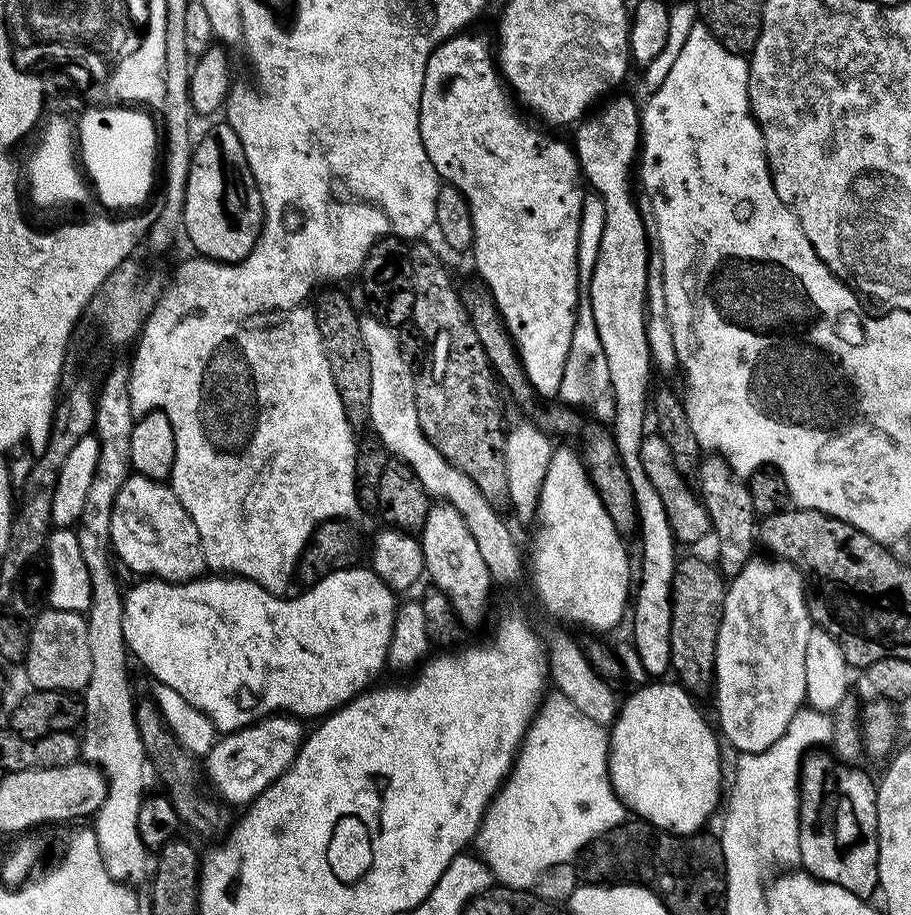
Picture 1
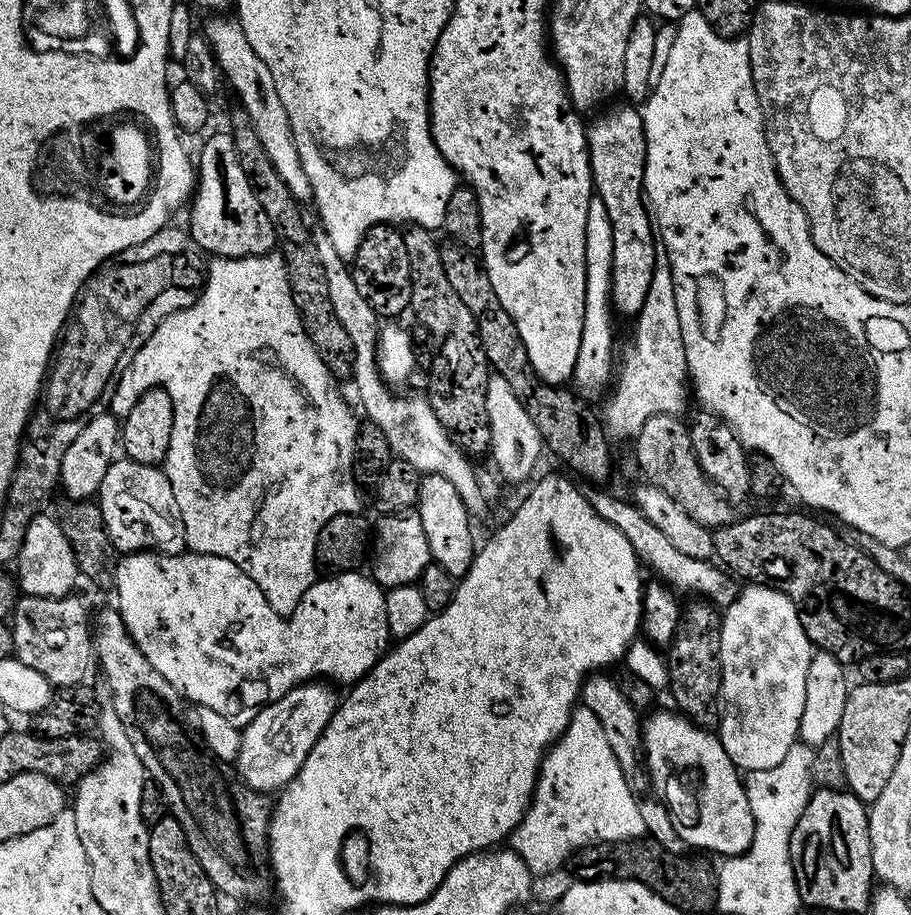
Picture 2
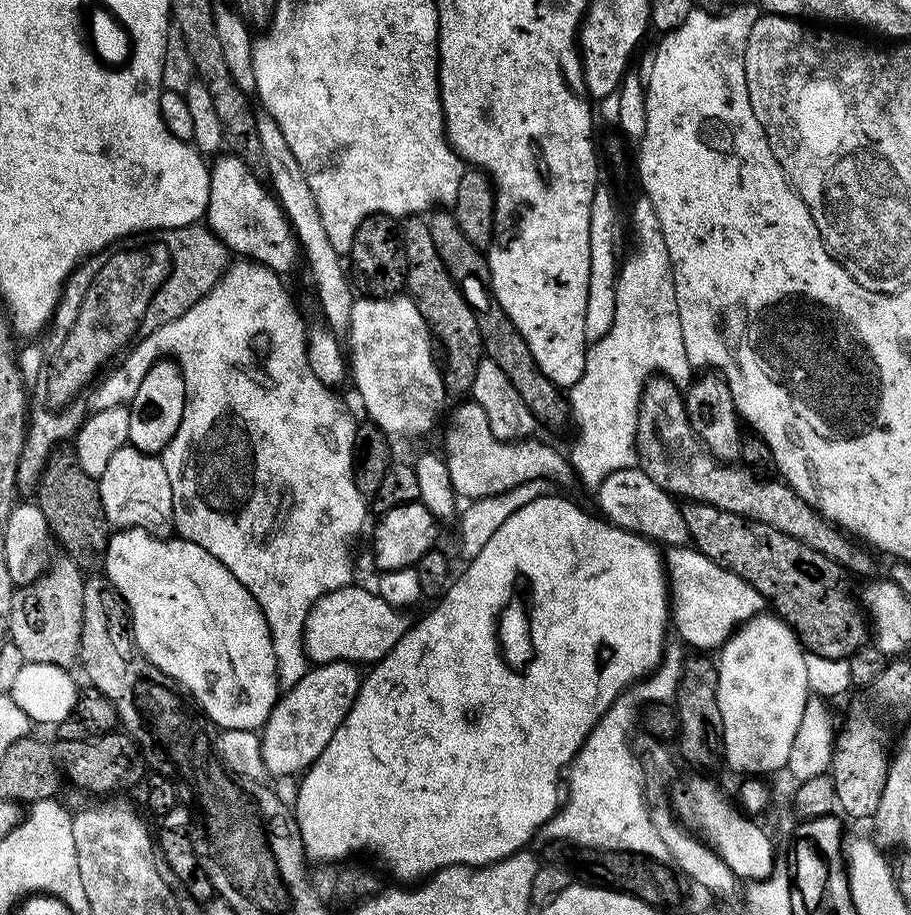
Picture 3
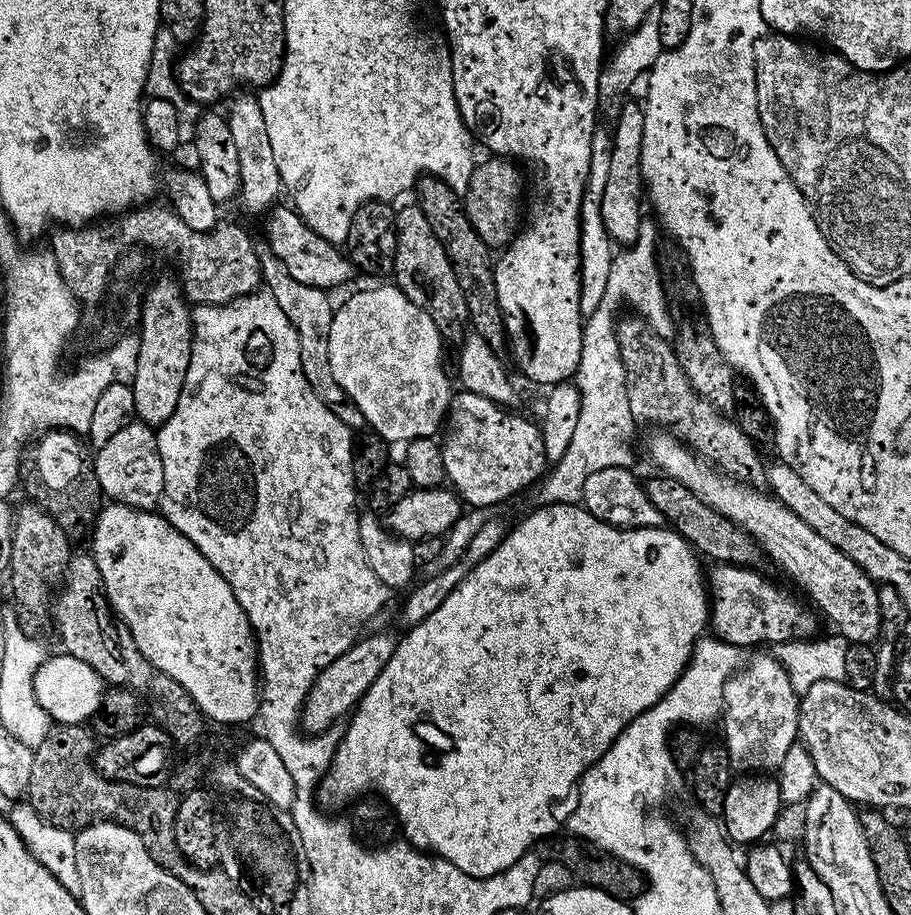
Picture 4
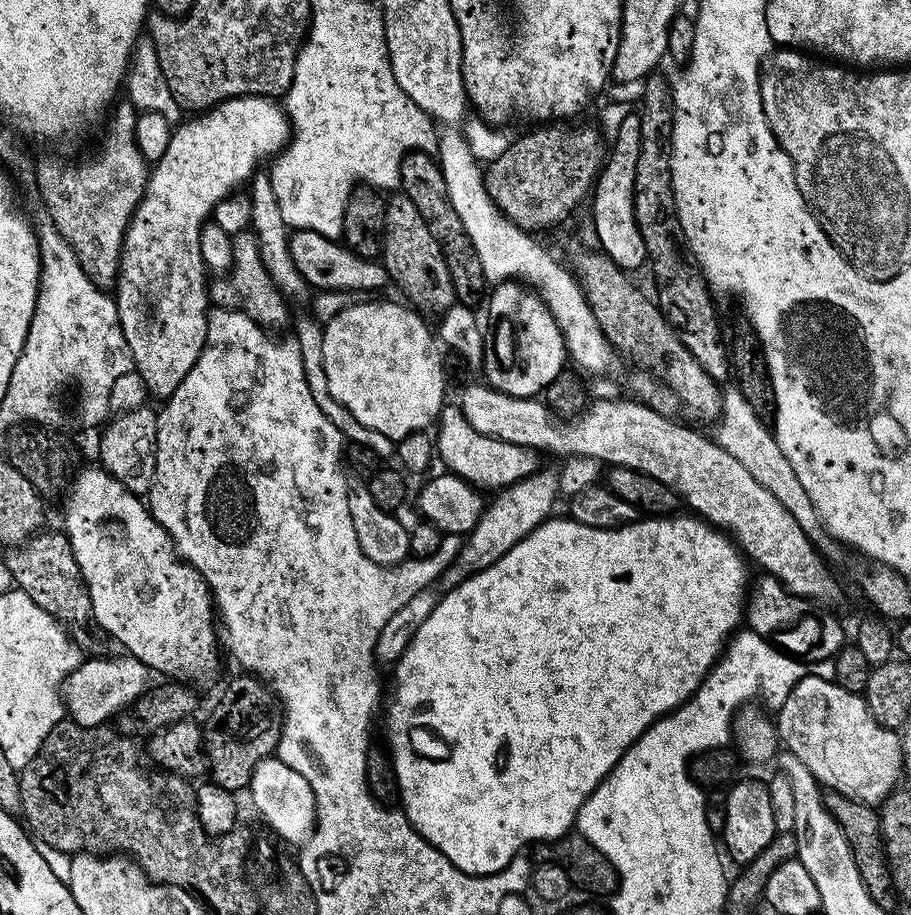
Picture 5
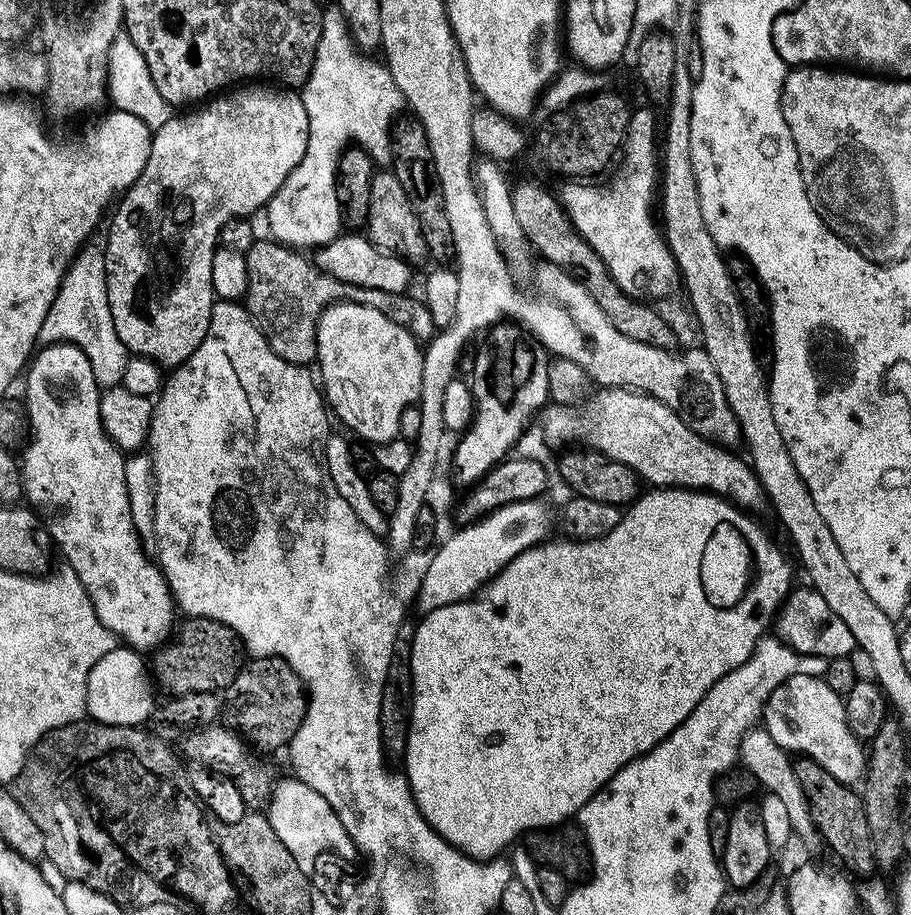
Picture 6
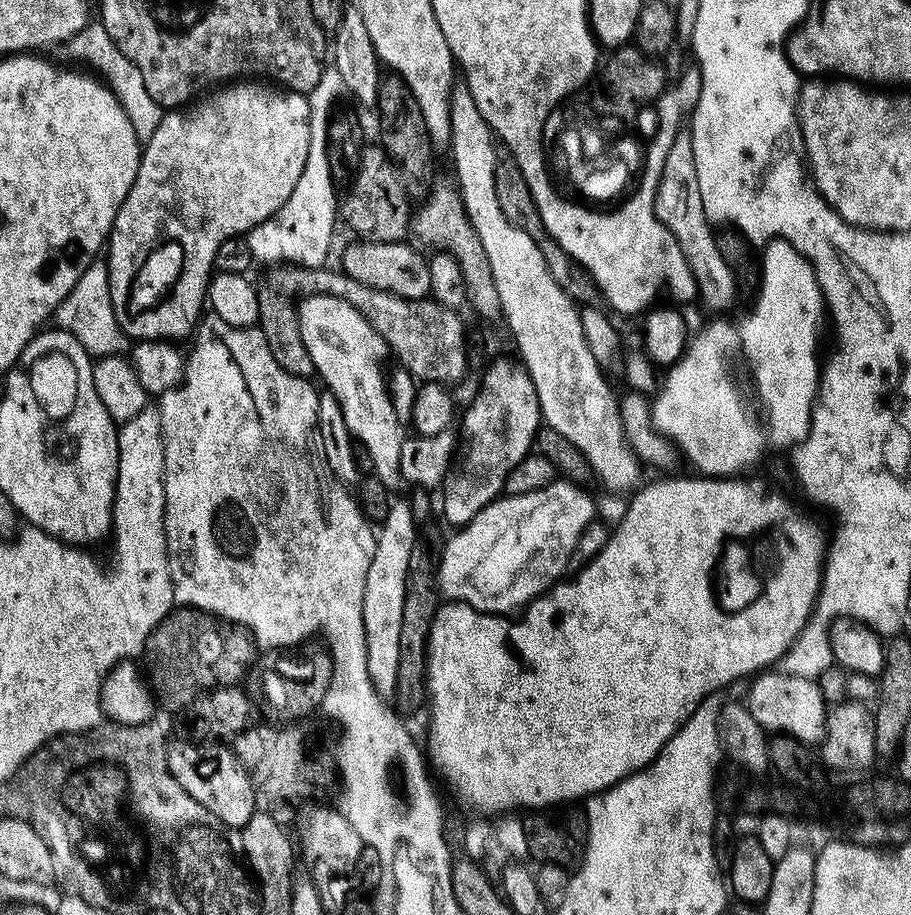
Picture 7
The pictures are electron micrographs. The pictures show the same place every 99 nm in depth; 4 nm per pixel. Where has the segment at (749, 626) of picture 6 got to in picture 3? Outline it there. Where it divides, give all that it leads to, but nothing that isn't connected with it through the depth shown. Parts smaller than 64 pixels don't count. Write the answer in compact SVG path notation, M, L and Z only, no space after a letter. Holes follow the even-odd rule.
M549 494L542 498L534 498L534 502L522 506L522 510L514 510L514 514L510 514L510 518L506 518L506 522L502 522L502 526L498 526L498 530L494 530L494 535L491 536L490 542L486 542L486 546L482 546L482 551L475 558L467 561L466 567L468 569L457 580L455 577L443 595L435 601L436 609L426 613L417 624L415 621L409 627L408 633L382 659L377 660L367 669L366 675L360 681L358 694L354 698L354 706L350 706L346 718L342 718L342 726L338 726L338 730L334 730L334 738L330 738L330 742L326 742L326 750L322 750L322 754L318 754L315 762L299 777L299 780L301 779L300 789L296 792L296 804L294 800L294 815L296 825L300 828L300 838L304 843L304 854L309 861L342 860L338 862L344 862L348 860L346 858L351 852L373 852L378 859L384 860L385 866L392 871L392 876L396 879L393 881L420 882L431 876L433 872L439 872L440 869L448 868L452 864L483 866L496 864L500 860L505 860L507 856L514 855L527 845L524 843L535 832L539 833L544 825L556 815L558 801L562 796L562 777L578 754L578 750L584 745L584 740L590 734L590 730L594 730L594 726L600 718L612 709L612 703L620 697L625 687L635 683L636 680L643 680L644 677L651 676L659 666L666 645L664 631L669 631L670 628L670 589L661 549L651 540L644 539L643 536L636 535L624 528L615 527L599 515L591 516L586 509L579 508L574 501L567 500L564 496Z

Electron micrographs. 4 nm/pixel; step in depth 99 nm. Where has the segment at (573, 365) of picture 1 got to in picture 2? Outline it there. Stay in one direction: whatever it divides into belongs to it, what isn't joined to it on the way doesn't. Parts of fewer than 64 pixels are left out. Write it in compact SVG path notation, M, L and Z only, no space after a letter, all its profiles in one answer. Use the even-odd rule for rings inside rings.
M593 195L586 212L584 273L586 274L586 305L582 320L582 341L579 343L578 358L575 362L571 383L578 396L594 404L609 387L614 360L612 364L612 318L614 319L610 300L610 280L612 274L613 240L610 219L602 199Z

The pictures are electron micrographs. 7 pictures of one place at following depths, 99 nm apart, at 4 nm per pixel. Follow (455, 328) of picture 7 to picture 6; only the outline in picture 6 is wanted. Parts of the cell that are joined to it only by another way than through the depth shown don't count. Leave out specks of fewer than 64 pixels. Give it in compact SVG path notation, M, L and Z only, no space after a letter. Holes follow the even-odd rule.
M272 238L265 239L257 239L253 247L246 253L248 261L246 307L248 315L255 320L260 333L268 339L270 350L274 350L274 354L278 354L278 358L282 358L291 364L311 365L316 360L316 327L320 321L320 315L334 302L360 304L370 306L372 309L382 310L399 325L407 327L408 331L422 342L430 340L435 335L436 327L432 315L421 299L410 298L411 295L407 293L396 295L390 294L389 291L370 290L369 287L354 286L350 282L338 282L338 278L321 271L309 257L307 260L304 257L307 255L303 251L293 250L286 244L281 244Z

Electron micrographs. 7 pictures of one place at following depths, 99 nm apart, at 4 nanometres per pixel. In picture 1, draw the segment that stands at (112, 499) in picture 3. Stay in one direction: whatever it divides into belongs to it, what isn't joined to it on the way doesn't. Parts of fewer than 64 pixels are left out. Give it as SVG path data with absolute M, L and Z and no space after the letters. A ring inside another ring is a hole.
M129 475L114 498L110 534L115 559L119 563L121 560L130 571L137 572L137 577L183 584L185 580L197 579L205 571L198 526L194 526L190 514L186 514L182 502L178 502L167 483Z

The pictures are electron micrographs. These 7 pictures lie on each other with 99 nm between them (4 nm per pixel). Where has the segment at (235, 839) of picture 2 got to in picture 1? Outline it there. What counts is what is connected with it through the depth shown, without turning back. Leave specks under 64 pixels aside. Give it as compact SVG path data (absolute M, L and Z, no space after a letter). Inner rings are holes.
M141 699L136 705L136 725L140 727L145 757L150 761L151 767L152 764L156 767L157 774L164 779L164 784L168 787L166 795L172 801L174 810L180 815L181 821L187 827L189 824L196 832L205 832L208 836L217 835L216 837L227 833L230 828L229 809L219 799L200 792L206 788L202 779L201 761L180 745L180 741L162 719L159 707L151 699L148 700Z

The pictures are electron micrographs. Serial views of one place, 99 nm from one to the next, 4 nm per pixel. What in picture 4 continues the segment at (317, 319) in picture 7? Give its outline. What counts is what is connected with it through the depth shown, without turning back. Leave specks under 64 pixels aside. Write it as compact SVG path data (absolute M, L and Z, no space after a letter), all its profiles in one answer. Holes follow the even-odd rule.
M389 286L389 288L368 288L365 292L354 293L341 308L339 305L332 313L332 321L330 322L330 371L334 374L338 386L342 386L342 390L347 394L348 399L354 402L354 406L358 406L358 410L362 410L365 425L375 432L377 436L381 436L389 442L395 442L395 440L409 442L424 437L435 437L441 431L448 415L448 401L450 399L448 376L444 373L443 366L440 365L440 344L442 345L440 332L434 326L430 314L425 312L416 300L406 298L406 294L395 286Z

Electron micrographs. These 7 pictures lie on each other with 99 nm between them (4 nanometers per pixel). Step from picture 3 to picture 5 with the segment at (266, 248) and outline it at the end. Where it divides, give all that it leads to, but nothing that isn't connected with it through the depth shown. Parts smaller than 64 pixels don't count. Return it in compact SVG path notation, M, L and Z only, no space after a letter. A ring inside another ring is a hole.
M296 230L289 235L288 246L290 258L294 258L294 266L298 274L313 289L330 292L366 291L375 293L375 288L389 283L388 272L379 259L359 256L351 252L343 243L328 239L314 230Z

